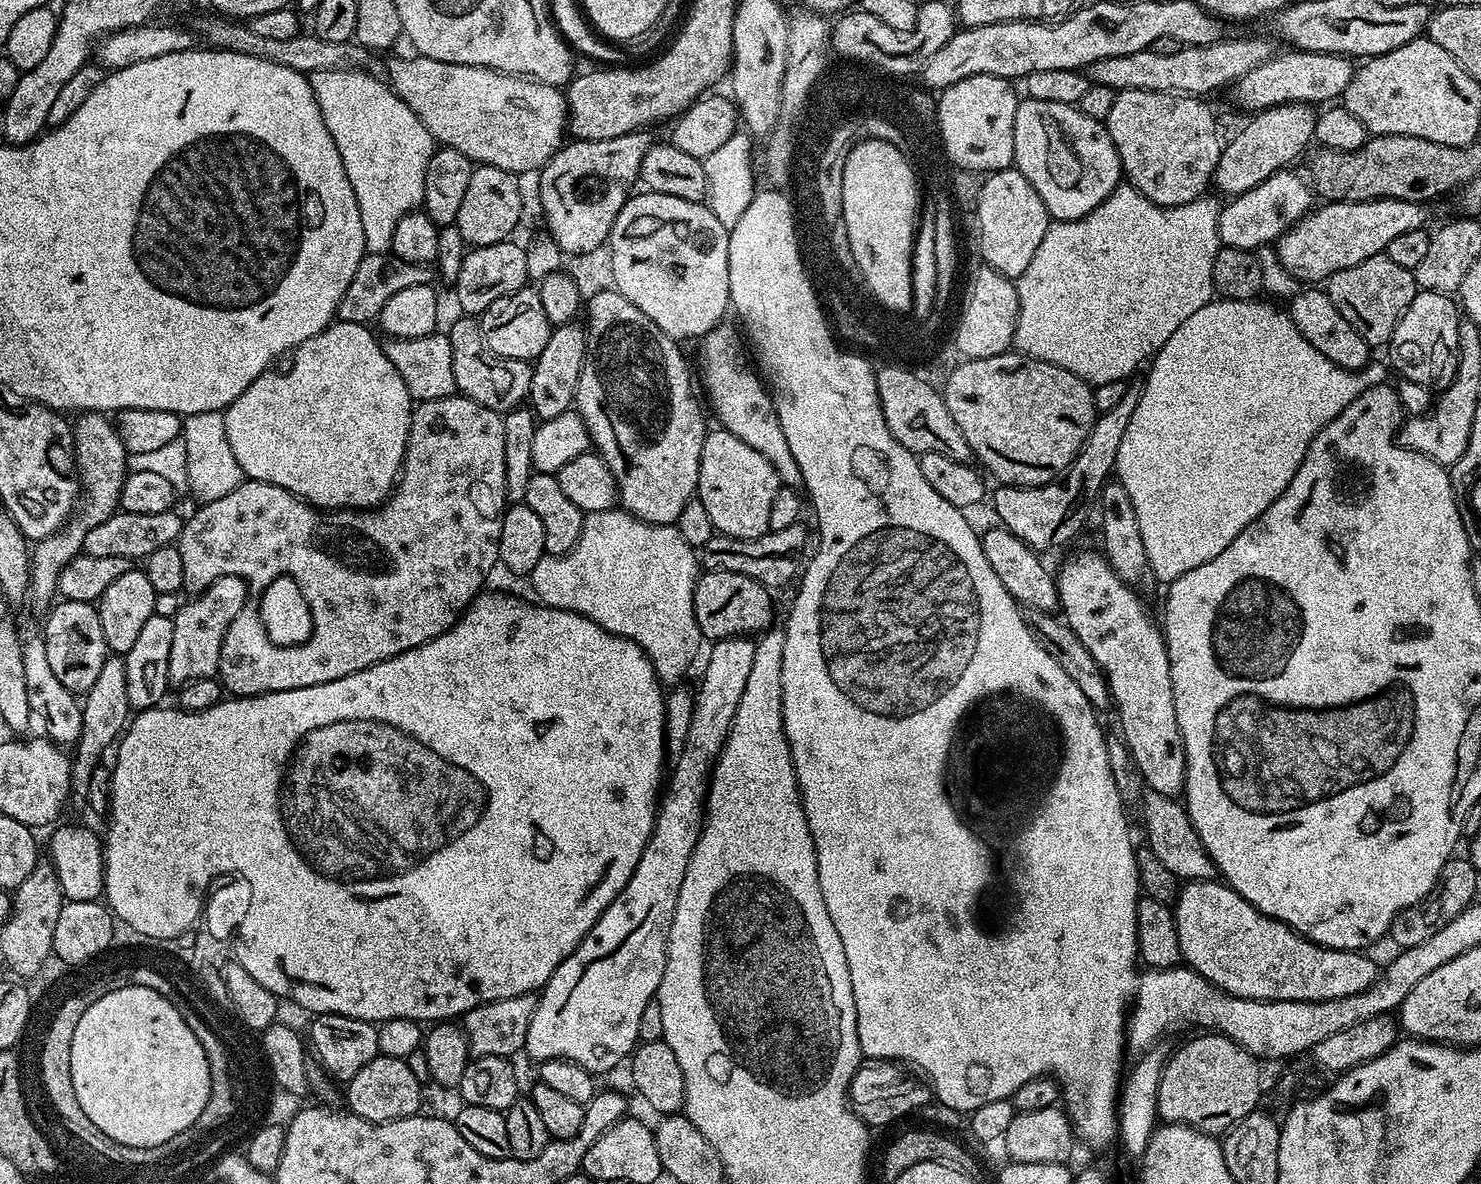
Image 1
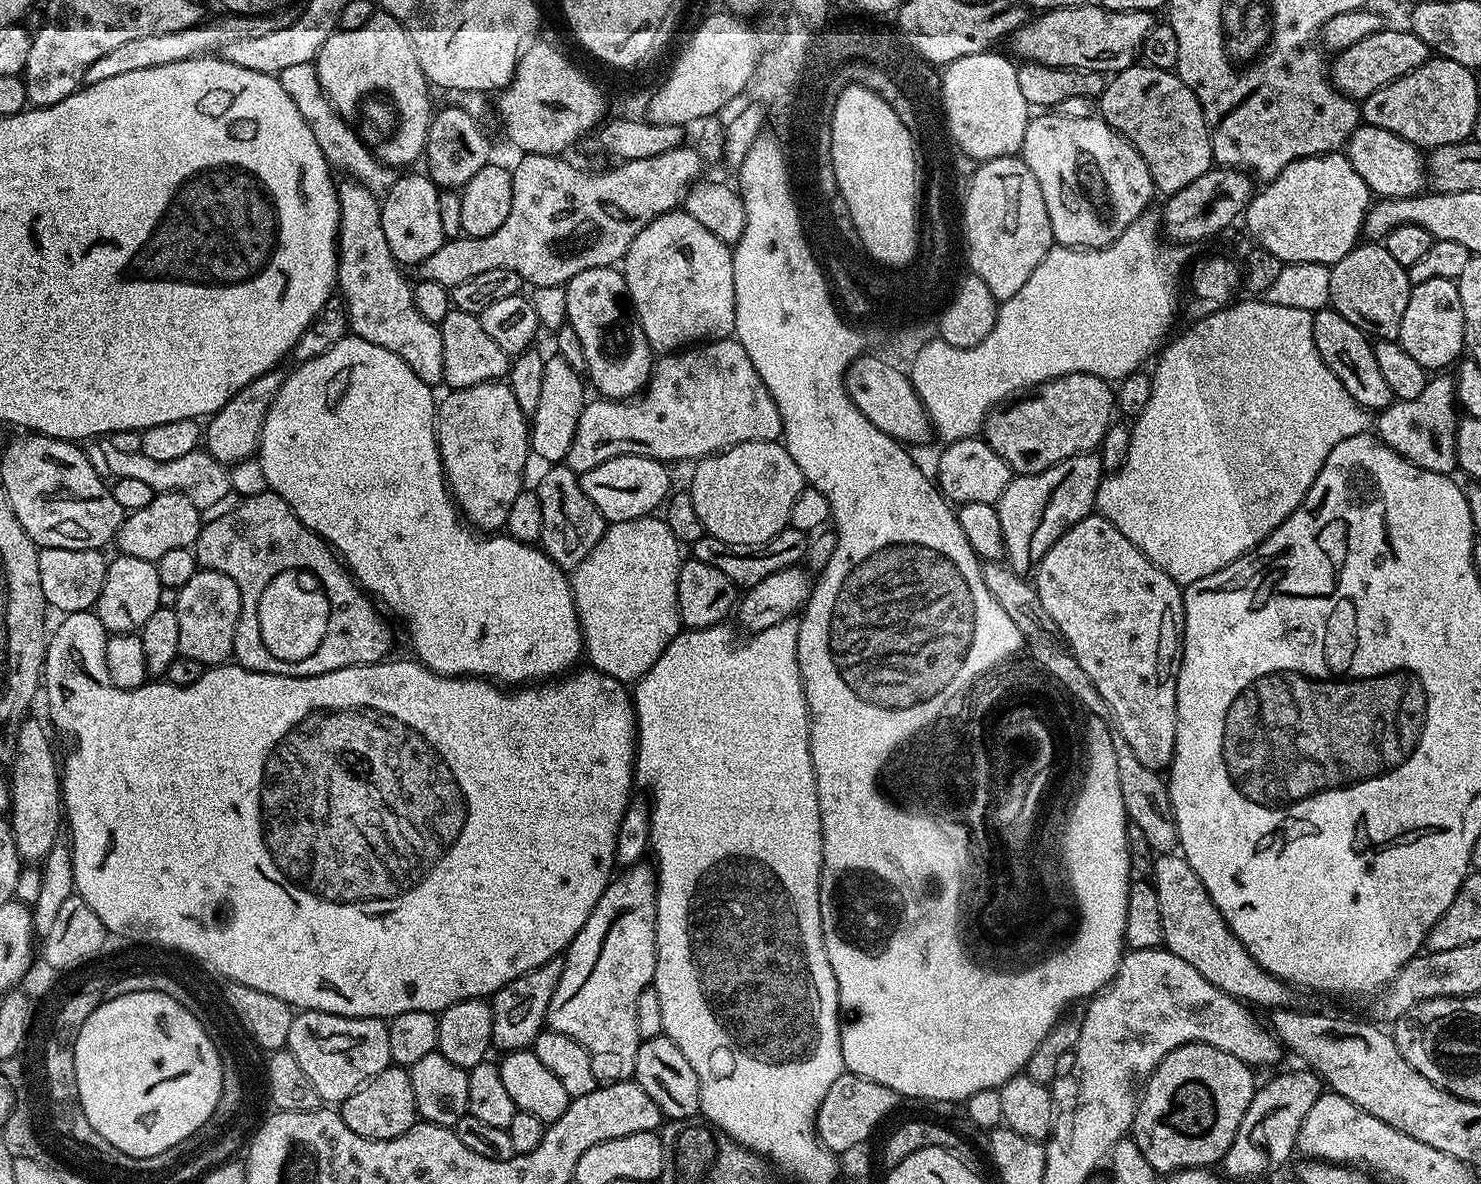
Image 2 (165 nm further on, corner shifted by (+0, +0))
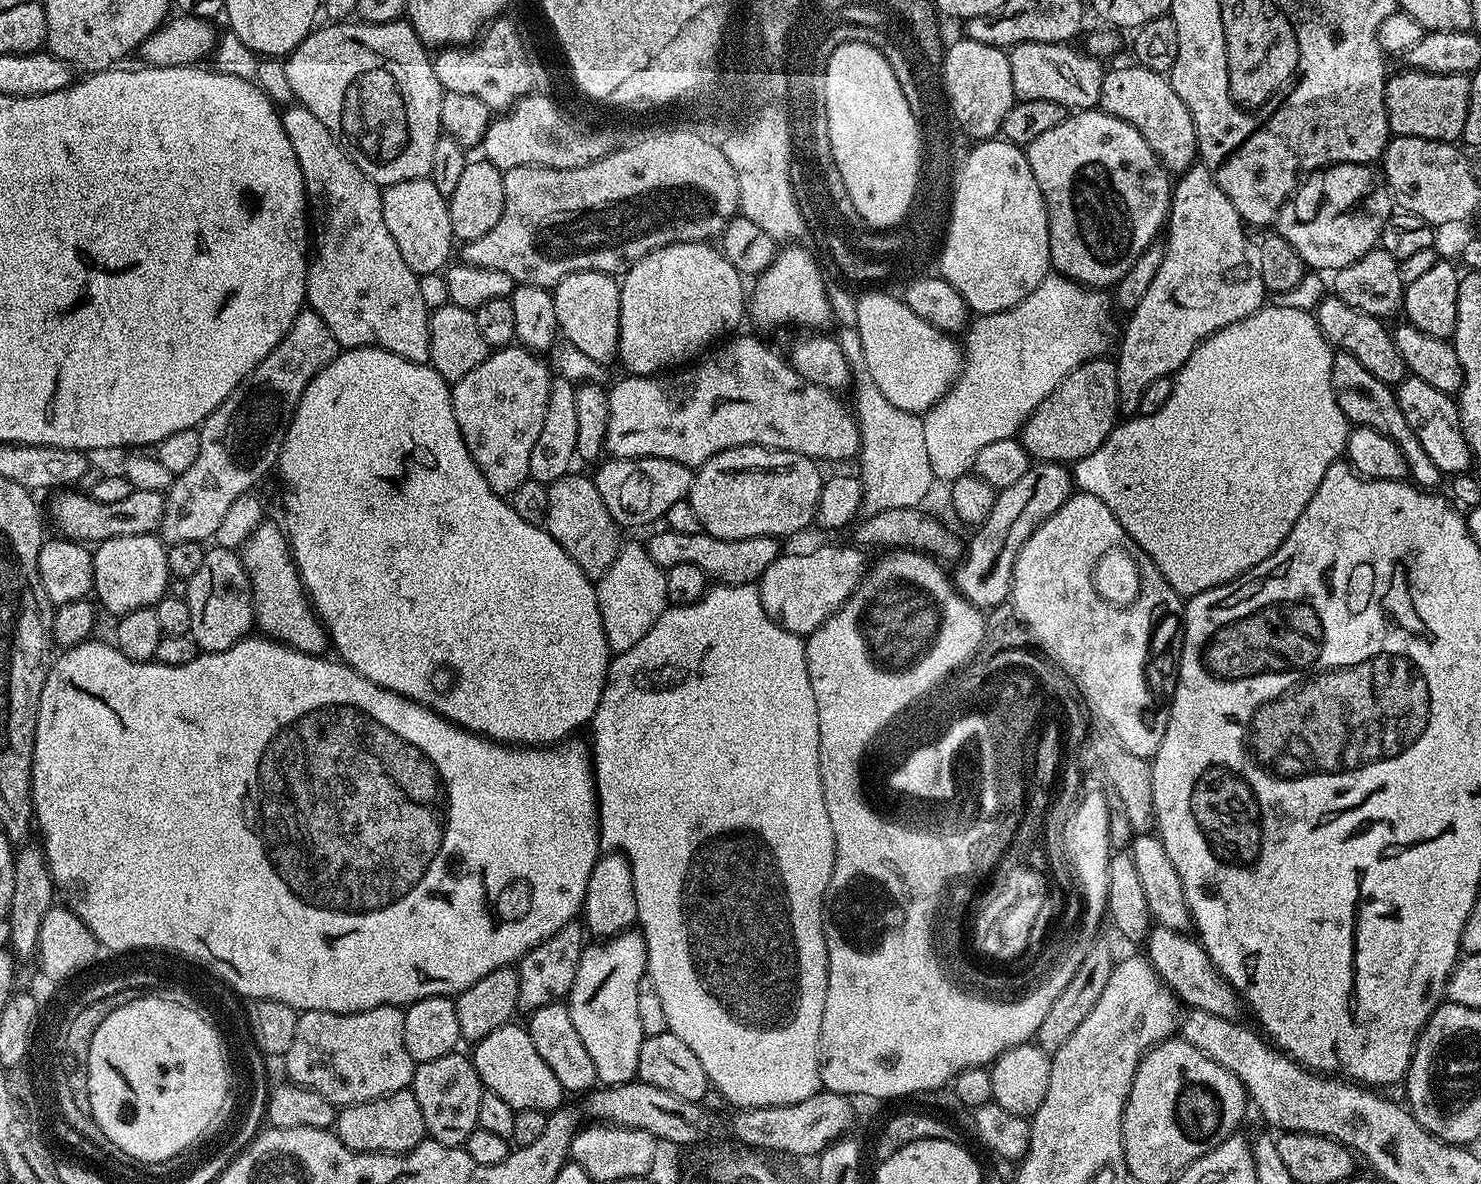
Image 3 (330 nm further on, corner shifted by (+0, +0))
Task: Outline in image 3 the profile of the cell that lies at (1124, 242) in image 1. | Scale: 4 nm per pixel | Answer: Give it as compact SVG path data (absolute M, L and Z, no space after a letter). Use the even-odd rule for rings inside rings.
M1049 274L1013 308L989 316L977 315L967 325L962 340L964 367L960 376L952 383L948 393L922 416L927 457L930 458L934 476L953 481L965 475L971 469L972 459L978 450L982 450L982 446L990 446L990 442L1013 439L1023 428L1028 415L1054 391L1066 374L1087 360L1103 357L1107 353L1104 351L1108 348L1112 312L1114 304L1107 291L1077 284L1067 276Z

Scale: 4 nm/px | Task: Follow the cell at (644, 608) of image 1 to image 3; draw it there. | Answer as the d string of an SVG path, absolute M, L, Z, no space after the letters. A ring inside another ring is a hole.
M625 543L610 570L600 577L596 584L596 597L606 642L613 653L623 654L630 650L630 646L634 646L634 642L638 642L638 638L642 638L642 634L646 634L669 607L664 574L665 569L652 561L643 543Z

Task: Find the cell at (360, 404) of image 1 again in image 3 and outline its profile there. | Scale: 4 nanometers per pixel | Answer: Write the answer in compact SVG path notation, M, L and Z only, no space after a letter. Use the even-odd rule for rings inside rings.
M350 348L341 351L334 359L325 364L317 372L310 383L304 387L304 393L296 403L294 414L287 421L284 440L280 443L280 458L278 461L278 473L284 479L284 508L288 513L282 519L282 527L288 538L288 546L292 553L292 560L296 564L296 569L300 572L300 580L304 583L304 591L308 593L308 599L312 601L316 615L320 618L320 623L324 625L331 647L336 647L335 655L339 657L348 667L353 668L362 678L390 690L394 694L404 696L407 700L418 702L422 706L429 708L431 712L437 712L444 716L452 724L457 724L459 728L465 728L467 732L475 732L478 736L486 736L497 744L507 744L509 746L551 746L559 744L562 740L575 737L580 727L591 725L594 714L600 710L600 699L608 682L608 666L610 663L610 649L606 642L606 634L602 626L600 617L600 607L596 597L596 584L588 579L586 574L558 546L558 542L541 525L531 524L518 514L514 514L511 503L505 497L492 491L486 482L484 475L478 470L474 458L466 450L466 442L460 433L458 422L454 418L454 406L452 405L452 389L449 381L442 379L437 372L428 364L415 364L406 358L402 358L393 352L387 352L381 348Z

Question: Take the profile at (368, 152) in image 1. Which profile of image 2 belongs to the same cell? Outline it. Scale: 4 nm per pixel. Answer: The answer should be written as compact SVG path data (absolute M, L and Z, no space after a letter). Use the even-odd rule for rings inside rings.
M301 62L301 64L289 66L287 70L280 72L278 79L282 90L286 90L286 94L290 94L290 98L294 98L298 110L302 110L302 118L306 118L306 126L310 126L310 130L314 130L314 138L318 138L318 146L322 146L322 154L328 159L333 169L340 171L341 168L344 174L353 180L359 180L377 194L392 187L397 173L389 165L380 163L373 156L371 148L360 140L360 135L356 133L355 127L341 118L332 107L331 102L324 97L324 91L316 77L315 63Z

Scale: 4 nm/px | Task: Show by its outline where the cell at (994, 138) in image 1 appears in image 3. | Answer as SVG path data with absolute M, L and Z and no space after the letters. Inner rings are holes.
M960 38L960 41L952 49L949 47L945 51L944 64L948 67L950 106L956 107L958 122L964 123L966 130L971 130L971 132L990 132L995 137L1000 132L1000 127L1006 118L1006 114L1010 114L1012 105L1017 101L1014 94L1014 82L1010 78L1008 52L1003 48L986 46L982 42Z

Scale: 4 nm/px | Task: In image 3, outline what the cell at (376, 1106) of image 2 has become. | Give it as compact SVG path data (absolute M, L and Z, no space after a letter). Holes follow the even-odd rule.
M411 1090L395 1092L389 1096L379 1096L377 1100L367 1100L361 1104L341 1107L336 1114L334 1125L336 1137L355 1152L394 1152L403 1154L414 1150L426 1138L422 1110L418 1098Z

